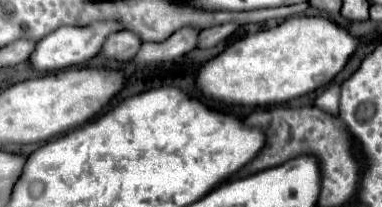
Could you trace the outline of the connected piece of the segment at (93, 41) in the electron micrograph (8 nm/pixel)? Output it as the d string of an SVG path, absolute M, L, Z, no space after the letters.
M94 22L94 26L90 24L86 28L62 26L54 32L50 32L46 38L38 40L34 54L30 54L30 58L28 58L28 64L30 64L30 68L34 68L38 72L54 72L54 70L62 70L68 66L80 66L98 54L100 46L108 34L118 32L118 30L120 30L120 24L116 24L116 22Z

